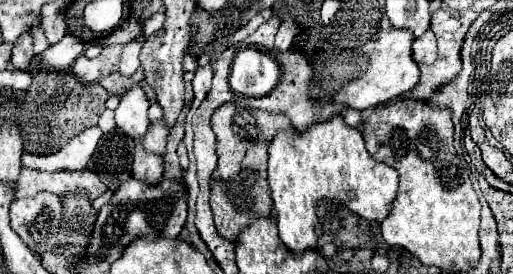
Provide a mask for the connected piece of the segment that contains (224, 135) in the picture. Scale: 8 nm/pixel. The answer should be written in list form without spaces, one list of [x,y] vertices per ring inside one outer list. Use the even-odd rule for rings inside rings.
[[[222,104],[212,114],[212,130],[216,134],[216,154],[218,154],[218,166],[210,176],[210,206],[216,222],[216,230],[226,240],[236,240],[236,236],[252,224],[258,216],[270,216],[272,214],[272,194],[266,180],[266,168],[268,168],[268,146],[278,130],[292,128],[290,118],[282,112],[262,112],[262,110],[250,110],[250,108],[238,108],[236,104]]]

